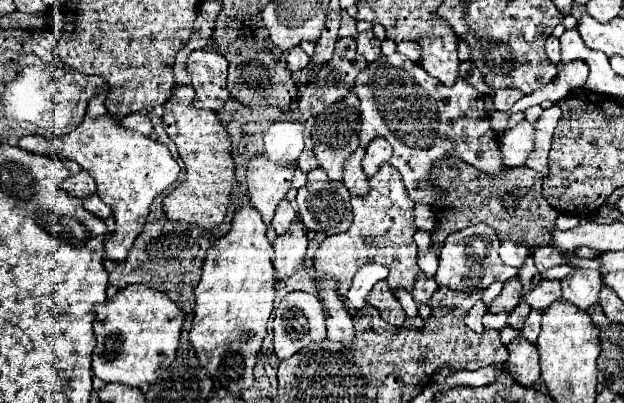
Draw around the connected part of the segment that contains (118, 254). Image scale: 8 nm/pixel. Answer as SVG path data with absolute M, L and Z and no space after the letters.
M91 97L83 123L69 135L55 139L43 139L41 135L21 137L17 143L21 149L41 155L55 155L79 163L97 183L97 195L107 203L117 221L117 229L107 237L105 257L111 261L123 261L131 249L135 237L141 233L153 199L171 187L179 175L179 165L173 159L167 145L153 141L137 131L125 129L113 119L103 103L103 97Z

